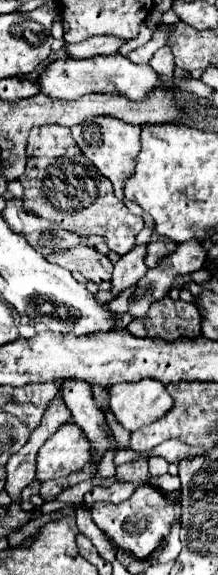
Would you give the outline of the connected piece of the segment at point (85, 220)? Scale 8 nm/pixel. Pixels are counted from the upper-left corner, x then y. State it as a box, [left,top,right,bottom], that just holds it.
[20,126,144,254]

